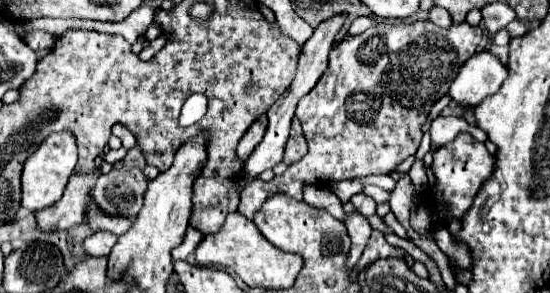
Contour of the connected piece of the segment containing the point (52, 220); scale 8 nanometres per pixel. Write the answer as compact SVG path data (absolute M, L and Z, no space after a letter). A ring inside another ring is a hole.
M99 169L91 175L75 173L69 179L63 197L55 205L35 213L37 229L43 233L53 233L53 231L63 231L73 225L83 223L87 201L91 197L91 189L93 189L97 177L99 177Z

